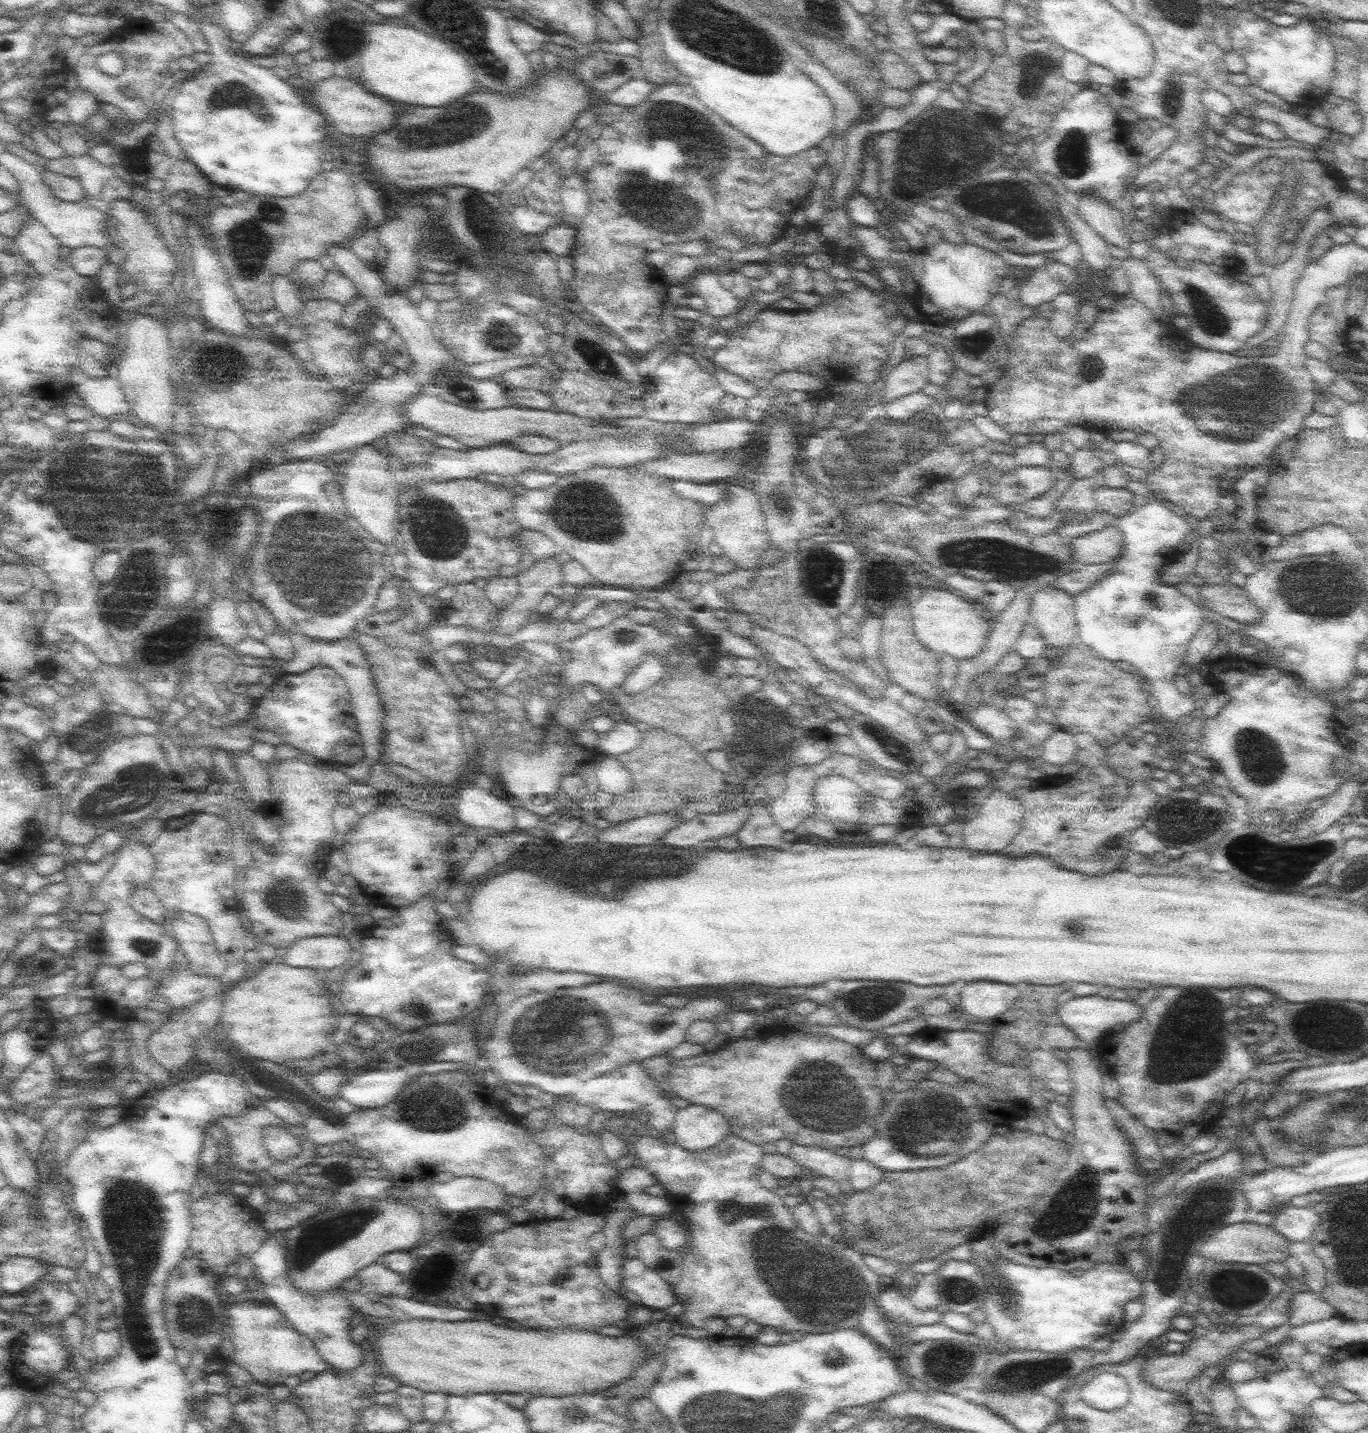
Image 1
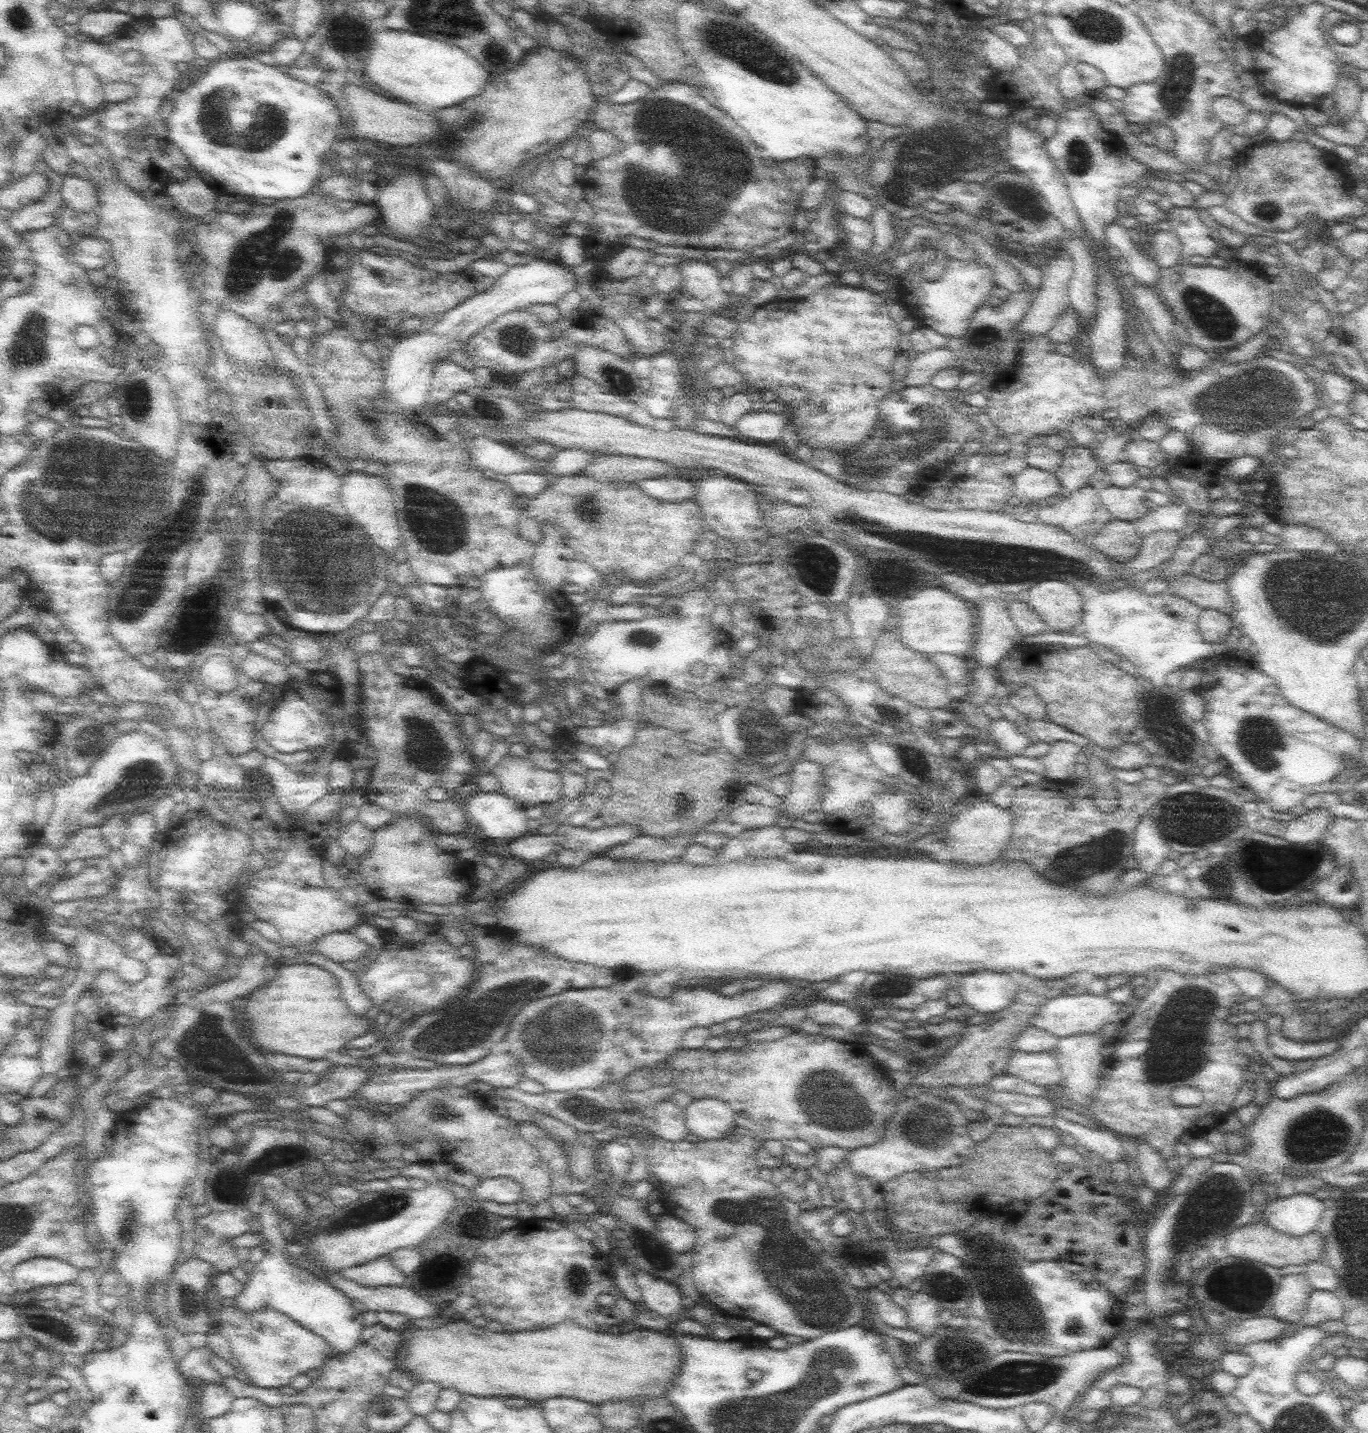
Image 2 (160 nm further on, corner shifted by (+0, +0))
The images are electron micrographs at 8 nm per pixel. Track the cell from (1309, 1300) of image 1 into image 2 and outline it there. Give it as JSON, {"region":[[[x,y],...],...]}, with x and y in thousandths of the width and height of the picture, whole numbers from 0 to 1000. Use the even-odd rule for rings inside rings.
{"region":[[[961,900],[950,925],[959,926],[970,921],[980,921],[982,916],[982,909],[975,901]]]}

